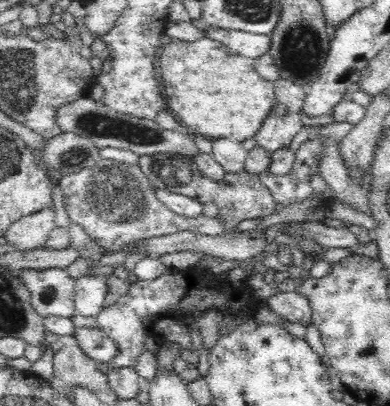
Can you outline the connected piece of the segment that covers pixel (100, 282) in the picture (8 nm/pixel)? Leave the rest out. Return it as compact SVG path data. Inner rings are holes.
M85 275L75 279L75 310L81 316L94 316L107 306L104 302L109 300L105 295L110 291L106 282L107 277L99 275Z

